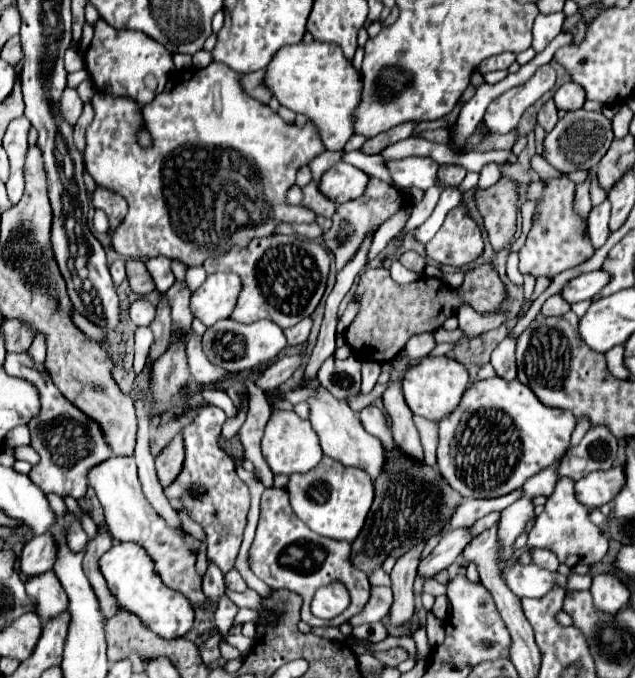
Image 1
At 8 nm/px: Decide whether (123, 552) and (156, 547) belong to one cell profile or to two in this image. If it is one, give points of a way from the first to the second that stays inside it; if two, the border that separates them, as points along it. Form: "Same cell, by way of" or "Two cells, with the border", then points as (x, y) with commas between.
Two cells, with the border (114, 542), (135, 542), (135, 544), (140, 544), (155, 563), (161, 580), (169, 588), (182, 592), (186, 598), (189, 598), (191, 604), (195, 605)

